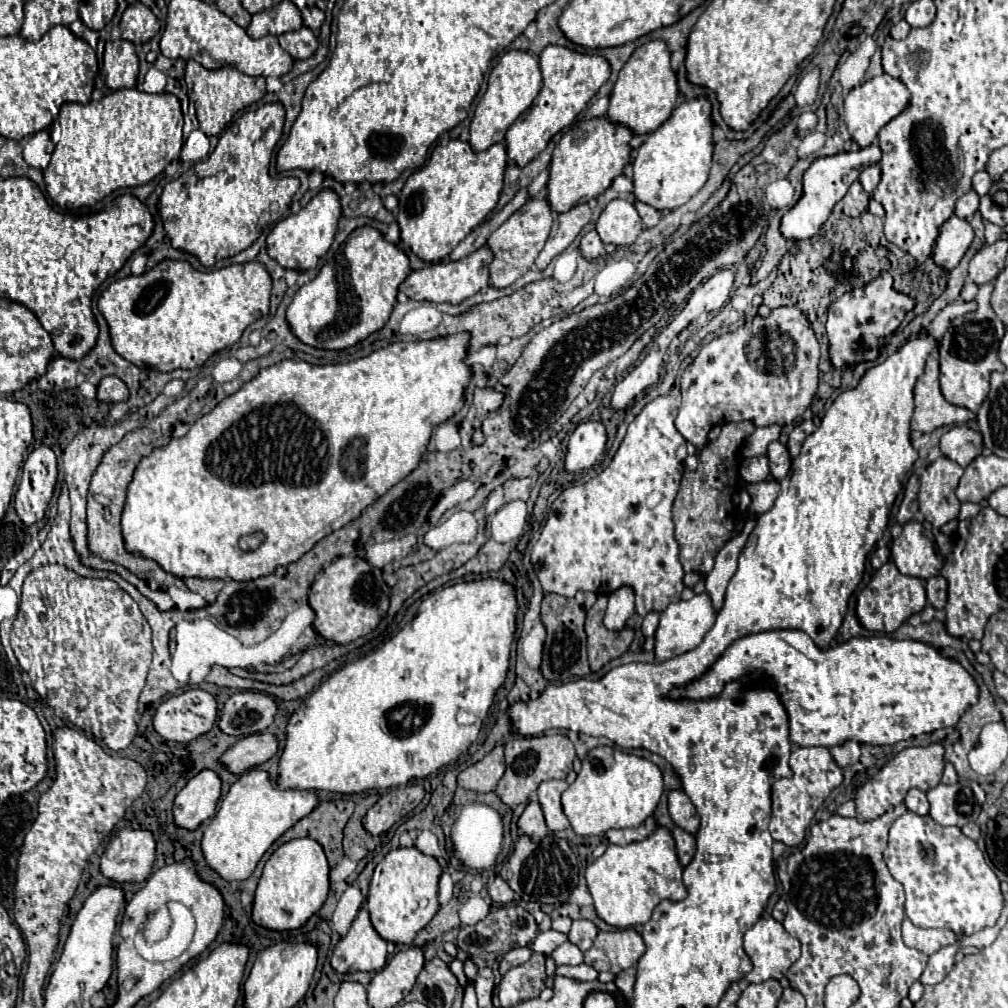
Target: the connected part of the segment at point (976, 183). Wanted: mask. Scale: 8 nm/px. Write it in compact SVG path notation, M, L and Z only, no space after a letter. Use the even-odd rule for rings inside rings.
M986 170L974 174L974 178L972 178L972 190L974 190L978 196L984 196L984 194L990 190L990 186L992 186L992 180L990 180L990 176L988 176Z

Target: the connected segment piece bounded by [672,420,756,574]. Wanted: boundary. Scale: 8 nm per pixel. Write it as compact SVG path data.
M748 420L742 422L728 422L722 426L720 436L706 444L706 448L698 454L698 468L694 472L684 472L678 496L672 506L672 520L676 526L676 540L680 544L680 562L686 572L698 570L700 574L708 574L714 566L714 558L718 550L738 532L734 532L734 518L736 518L736 506L732 504L732 496L738 490L738 450L742 448L744 440L756 430L756 426Z

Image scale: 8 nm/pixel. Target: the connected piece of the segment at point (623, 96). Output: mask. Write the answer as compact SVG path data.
M652 40L638 46L620 70L606 116L608 120L630 128L634 134L654 132L672 114L678 94L678 80L670 64L670 50L662 40Z

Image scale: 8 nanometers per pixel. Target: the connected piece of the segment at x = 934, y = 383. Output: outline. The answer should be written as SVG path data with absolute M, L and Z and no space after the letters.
M937 347L928 356L926 370L918 378L914 388L916 410L912 416L912 430L932 433L932 430L946 424L966 424L974 420L974 414L970 410L954 406L942 396L939 374L939 347Z

